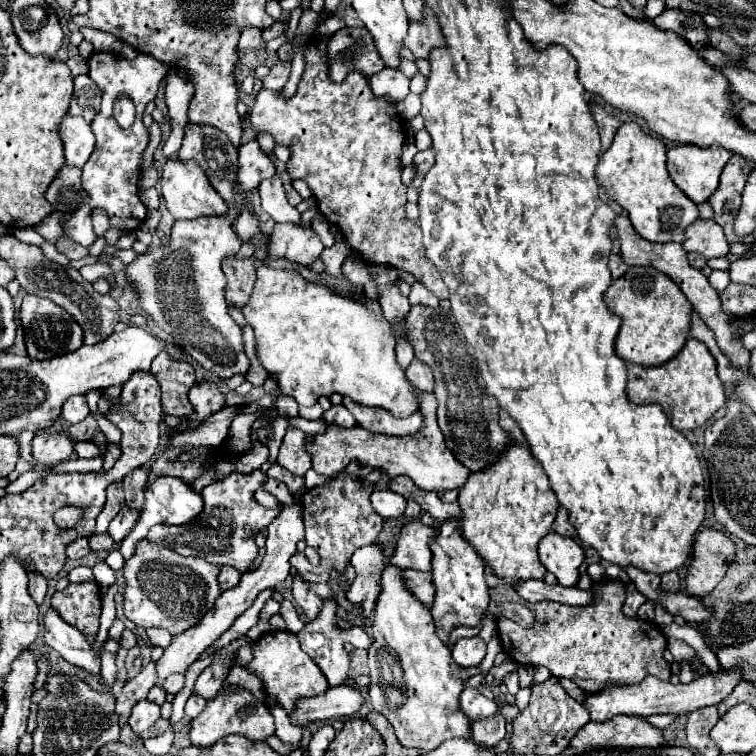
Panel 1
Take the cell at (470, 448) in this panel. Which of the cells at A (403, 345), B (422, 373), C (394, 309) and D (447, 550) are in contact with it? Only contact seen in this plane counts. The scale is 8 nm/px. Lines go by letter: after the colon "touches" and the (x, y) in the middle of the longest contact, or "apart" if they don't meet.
A: touches (410, 343)
B: touches (430, 370)
C: touches (404, 315)
D: apart

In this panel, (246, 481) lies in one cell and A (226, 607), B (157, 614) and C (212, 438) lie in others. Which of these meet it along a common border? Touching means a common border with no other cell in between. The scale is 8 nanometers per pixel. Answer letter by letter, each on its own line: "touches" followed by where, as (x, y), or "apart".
A: touches (275, 518)
B: touches (182, 554)
C: apart

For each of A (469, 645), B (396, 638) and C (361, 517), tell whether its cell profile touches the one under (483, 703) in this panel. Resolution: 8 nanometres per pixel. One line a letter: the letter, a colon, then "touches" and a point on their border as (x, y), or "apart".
A: apart
B: touches (461, 708)
C: apart

